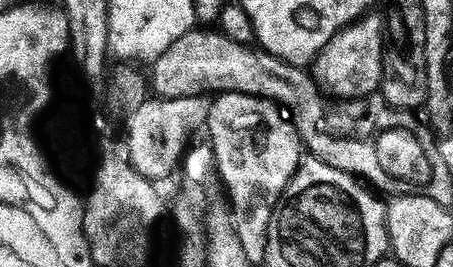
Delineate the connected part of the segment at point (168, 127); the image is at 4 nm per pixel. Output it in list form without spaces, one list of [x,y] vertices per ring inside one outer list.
[[[153,95],[142,101],[136,109],[128,114],[129,137],[127,136],[127,144],[129,147],[129,164],[140,171],[149,169],[173,169],[176,165],[178,168],[179,158],[183,153],[181,144],[184,143],[185,137],[192,135],[193,128],[195,128],[196,125],[199,125],[199,127],[205,125],[206,112],[207,101],[204,96],[184,97],[183,99],[171,99],[167,101],[163,97]]]

